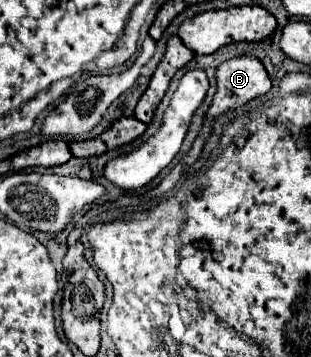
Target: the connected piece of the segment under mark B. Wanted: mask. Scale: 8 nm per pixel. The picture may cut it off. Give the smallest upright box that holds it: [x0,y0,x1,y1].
[192,55,272,153]

